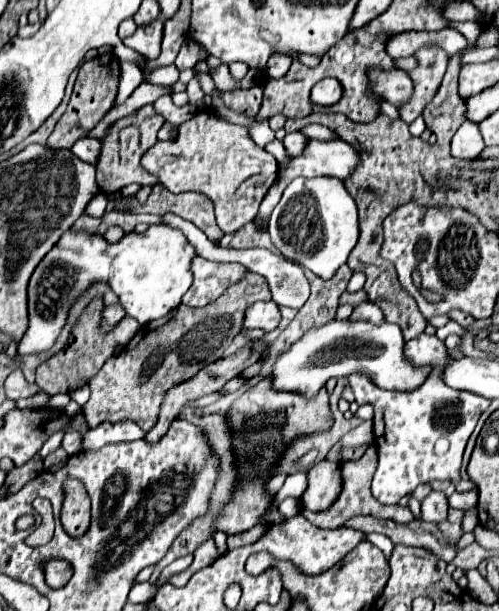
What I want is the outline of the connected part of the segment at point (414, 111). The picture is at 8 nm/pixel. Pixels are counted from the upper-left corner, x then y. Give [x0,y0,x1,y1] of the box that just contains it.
[398,47,447,123]

